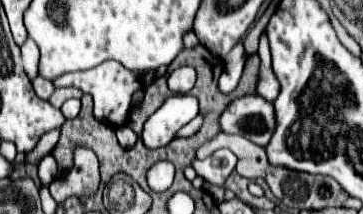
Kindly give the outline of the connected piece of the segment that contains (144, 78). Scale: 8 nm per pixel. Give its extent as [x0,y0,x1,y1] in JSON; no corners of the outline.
[52,60,154,126]

